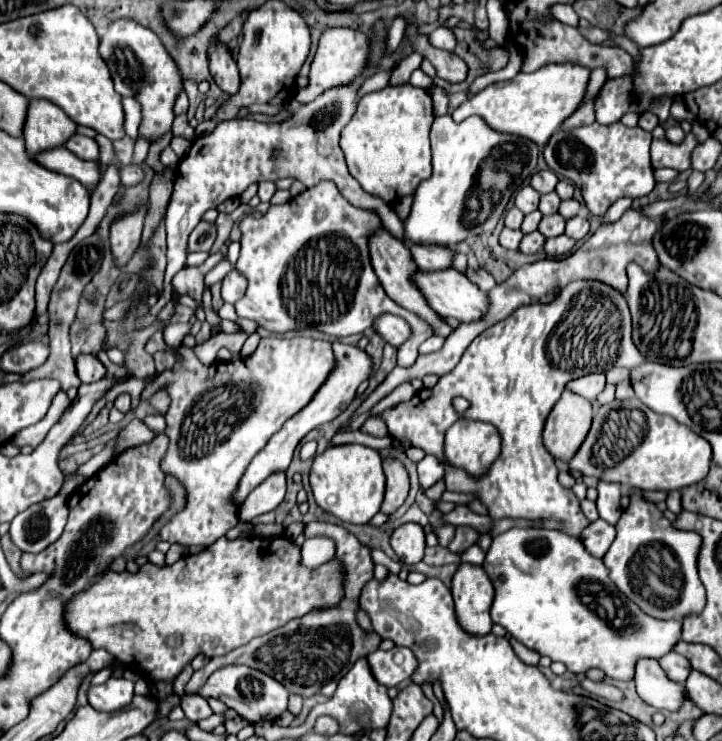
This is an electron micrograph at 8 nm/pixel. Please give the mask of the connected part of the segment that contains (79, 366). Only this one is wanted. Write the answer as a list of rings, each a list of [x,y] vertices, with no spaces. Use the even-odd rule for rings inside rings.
[[[78,355],[76,359],[76,375],[82,383],[94,383],[106,377],[104,365],[94,355]]]

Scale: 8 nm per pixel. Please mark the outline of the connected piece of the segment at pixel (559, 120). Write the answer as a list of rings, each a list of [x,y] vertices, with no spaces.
[[[550,63],[534,73],[518,73],[510,81],[500,81],[488,85],[478,95],[462,103],[452,119],[462,121],[470,115],[480,115],[490,127],[502,133],[520,135],[532,139],[538,145],[546,145],[552,133],[568,119],[584,101],[584,91],[588,87],[590,69],[580,63]]]

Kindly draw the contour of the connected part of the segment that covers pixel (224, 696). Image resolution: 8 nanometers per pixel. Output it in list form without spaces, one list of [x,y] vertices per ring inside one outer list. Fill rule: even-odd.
[[[230,665],[230,667],[222,667],[218,671],[214,671],[210,675],[210,679],[204,683],[204,689],[196,691],[198,695],[204,695],[206,699],[218,699],[222,701],[226,707],[234,709],[240,717],[244,717],[248,723],[256,723],[256,721],[274,721],[278,719],[288,705],[288,691],[284,689],[284,685],[280,685],[276,679],[244,667],[244,665]]]

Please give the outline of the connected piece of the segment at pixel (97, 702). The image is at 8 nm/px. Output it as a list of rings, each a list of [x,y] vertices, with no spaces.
[[[110,677],[102,685],[92,685],[88,701],[98,711],[118,711],[126,707],[134,697],[134,681],[124,677]]]

